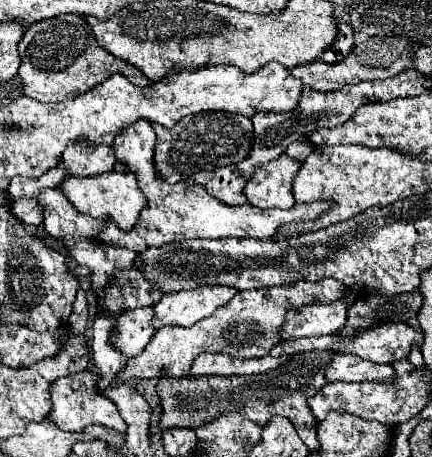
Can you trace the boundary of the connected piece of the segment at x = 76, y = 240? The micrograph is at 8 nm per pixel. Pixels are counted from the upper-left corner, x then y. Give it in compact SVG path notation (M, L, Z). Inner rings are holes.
M48 189L48 191L42 191L36 199L46 215L44 215L44 227L46 227L46 233L64 241L66 249L70 251L72 259L86 267L90 271L90 285L94 289L96 295L102 293L102 289L108 285L110 277L114 277L116 271L126 271L132 267L134 259L136 259L136 253L130 251L130 249L124 249L124 247L114 247L114 245L106 245L106 243L100 243L98 241L98 235L106 229L106 221L104 219L94 219L90 215L82 215L78 211L74 211L72 203L60 193L60 191L54 191L54 189Z

